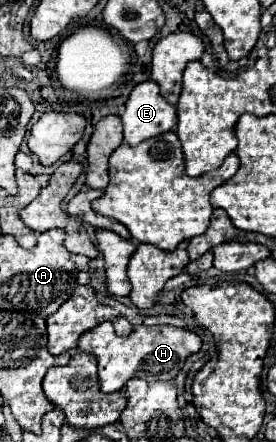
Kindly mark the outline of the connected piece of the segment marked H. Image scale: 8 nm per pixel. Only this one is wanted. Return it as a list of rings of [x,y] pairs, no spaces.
[[[104,321],[96,325],[94,329],[86,331],[78,343],[76,349],[84,353],[92,353],[98,359],[98,381],[102,393],[114,393],[124,387],[124,383],[132,377],[140,377],[144,381],[168,381],[174,379],[176,373],[182,369],[184,359],[190,353],[196,353],[200,349],[202,341],[196,333],[188,329],[178,327],[140,327],[132,331],[126,337],[118,337],[112,329],[110,321]]]

